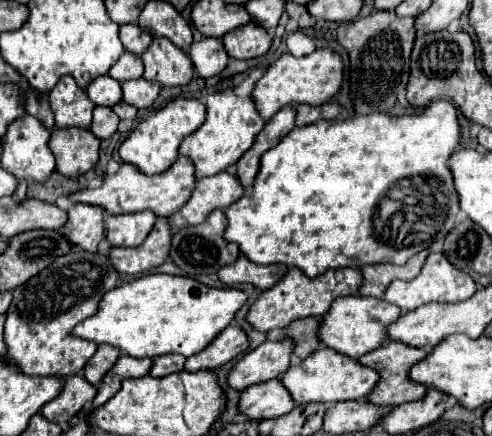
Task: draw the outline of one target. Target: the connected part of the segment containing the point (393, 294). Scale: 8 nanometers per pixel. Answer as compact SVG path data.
M440 252L440 254L430 254L426 258L422 272L414 280L408 280L408 282L406 280L394 280L388 286L384 298L388 302L398 304L404 312L410 312L410 310L416 310L418 306L428 304L428 302L462 302L462 300L468 300L474 292L476 292L476 282L472 280L472 276L454 268L448 262L446 254Z

